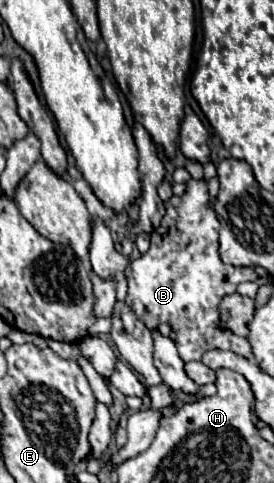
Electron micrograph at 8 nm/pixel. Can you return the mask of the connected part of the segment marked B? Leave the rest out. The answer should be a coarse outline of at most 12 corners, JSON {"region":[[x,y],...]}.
{"region":[[208,182],[166,202],[162,242],[124,270],[126,304],[168,322],[184,362],[254,358],[218,304],[254,268],[220,260]]}

